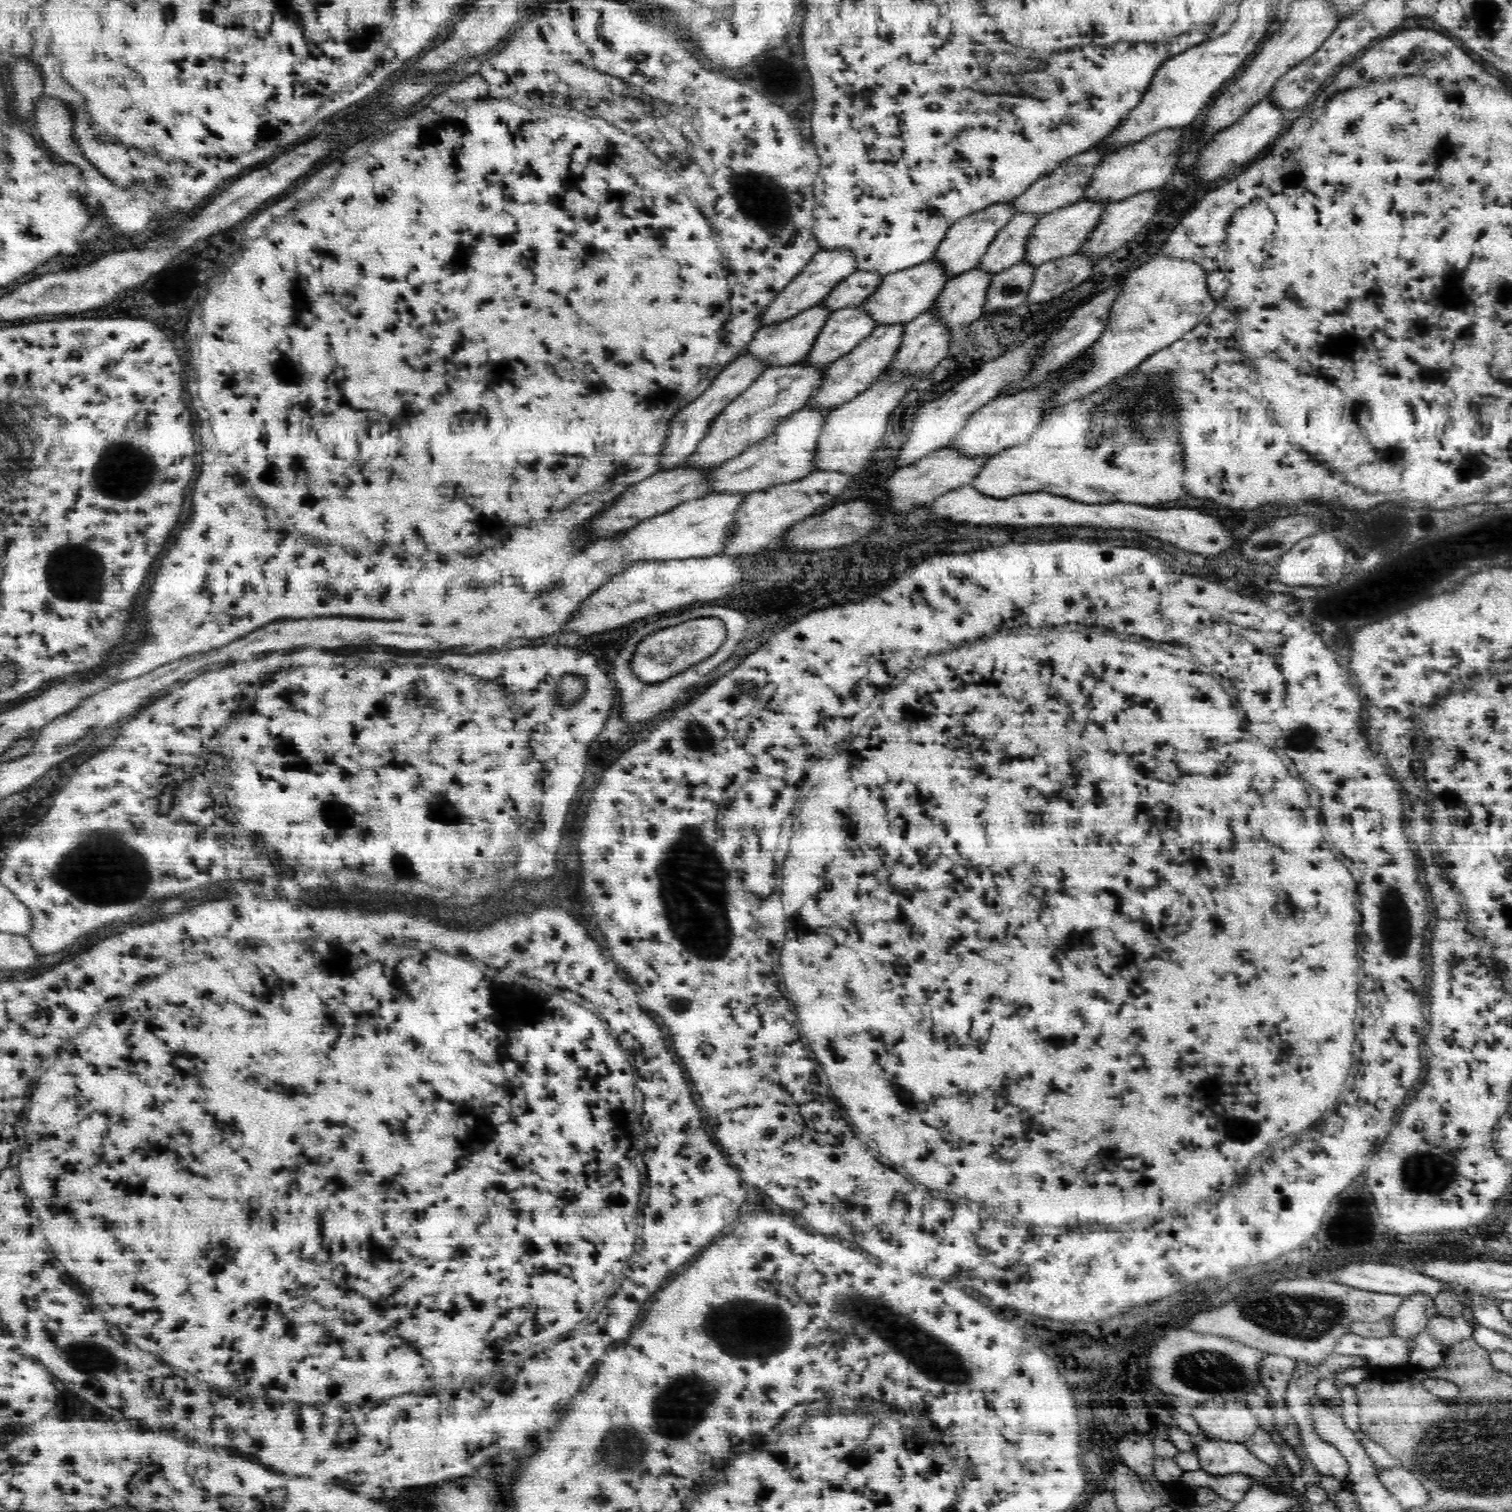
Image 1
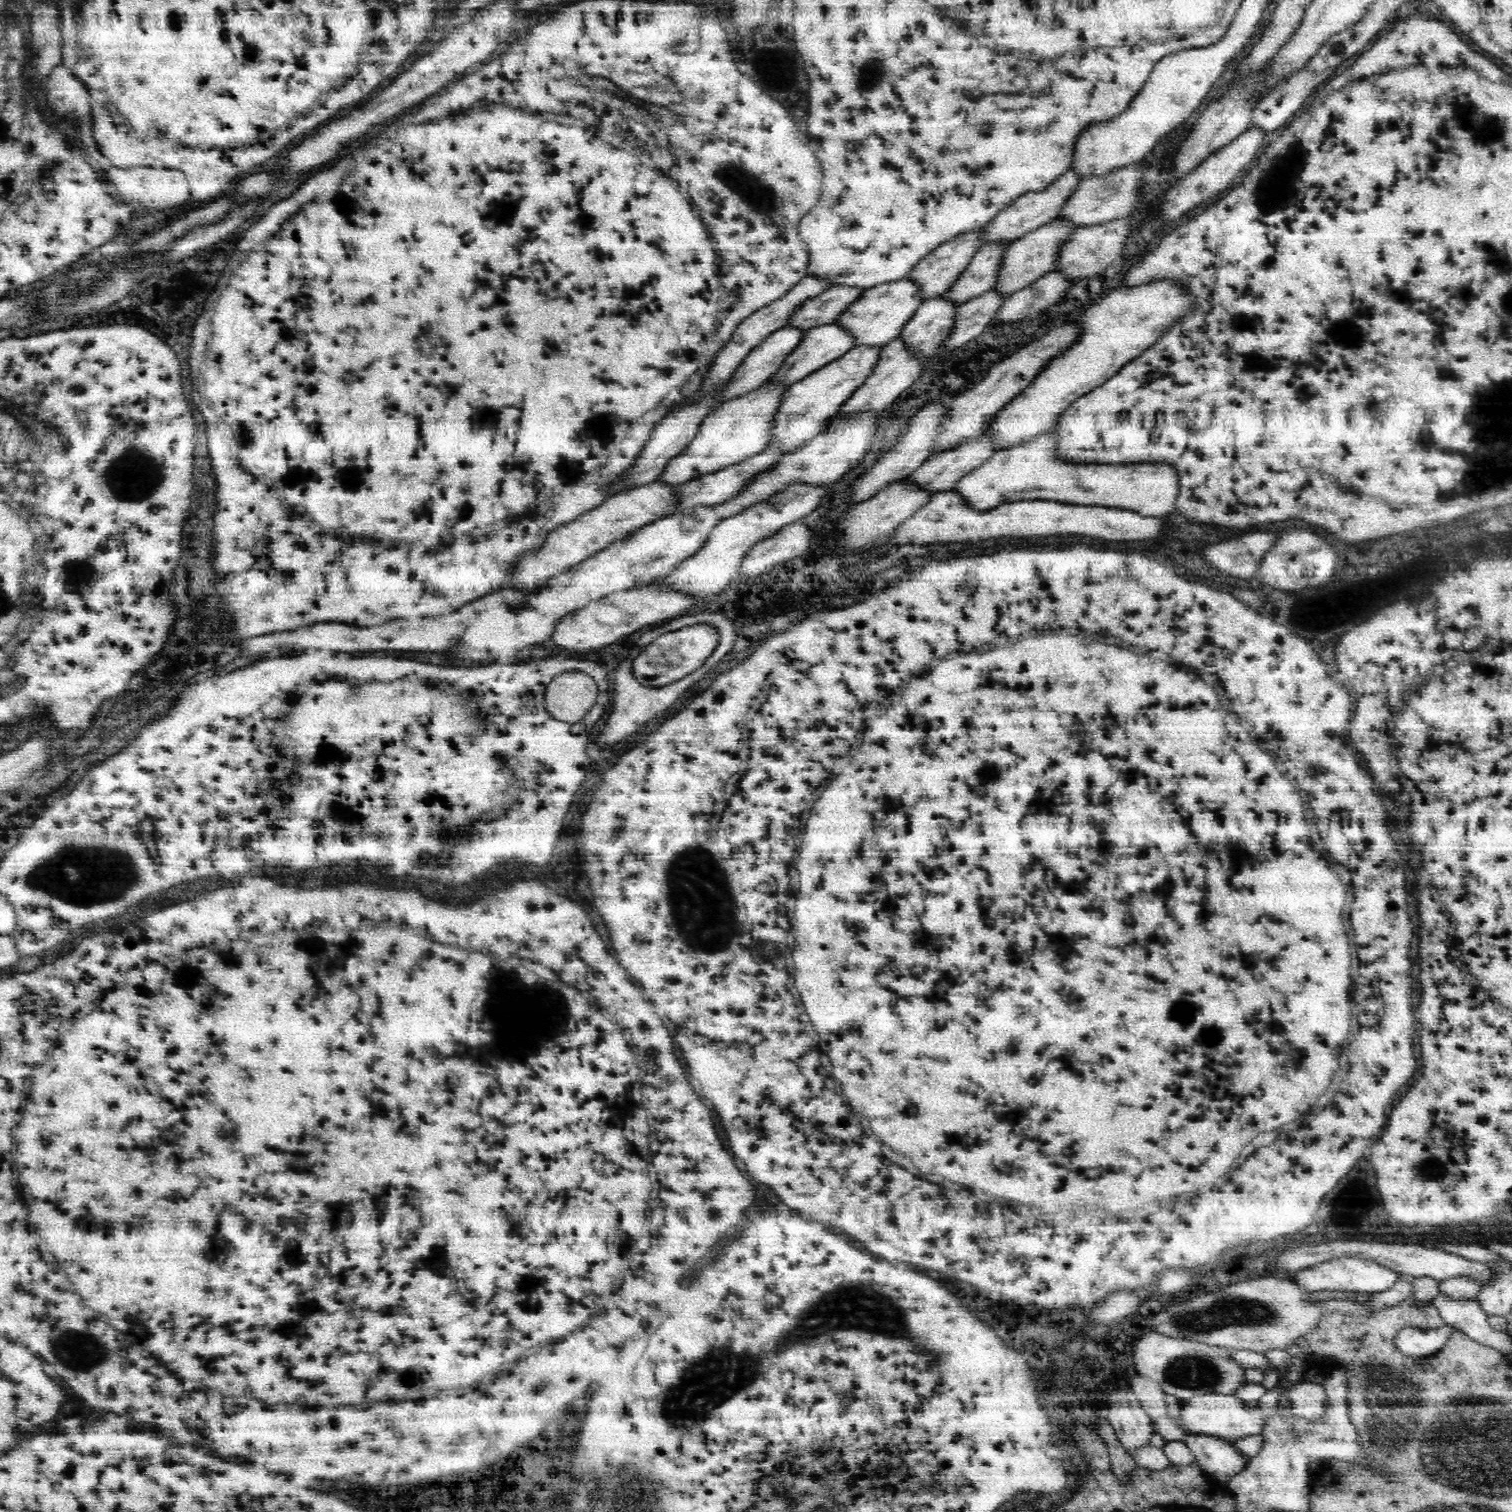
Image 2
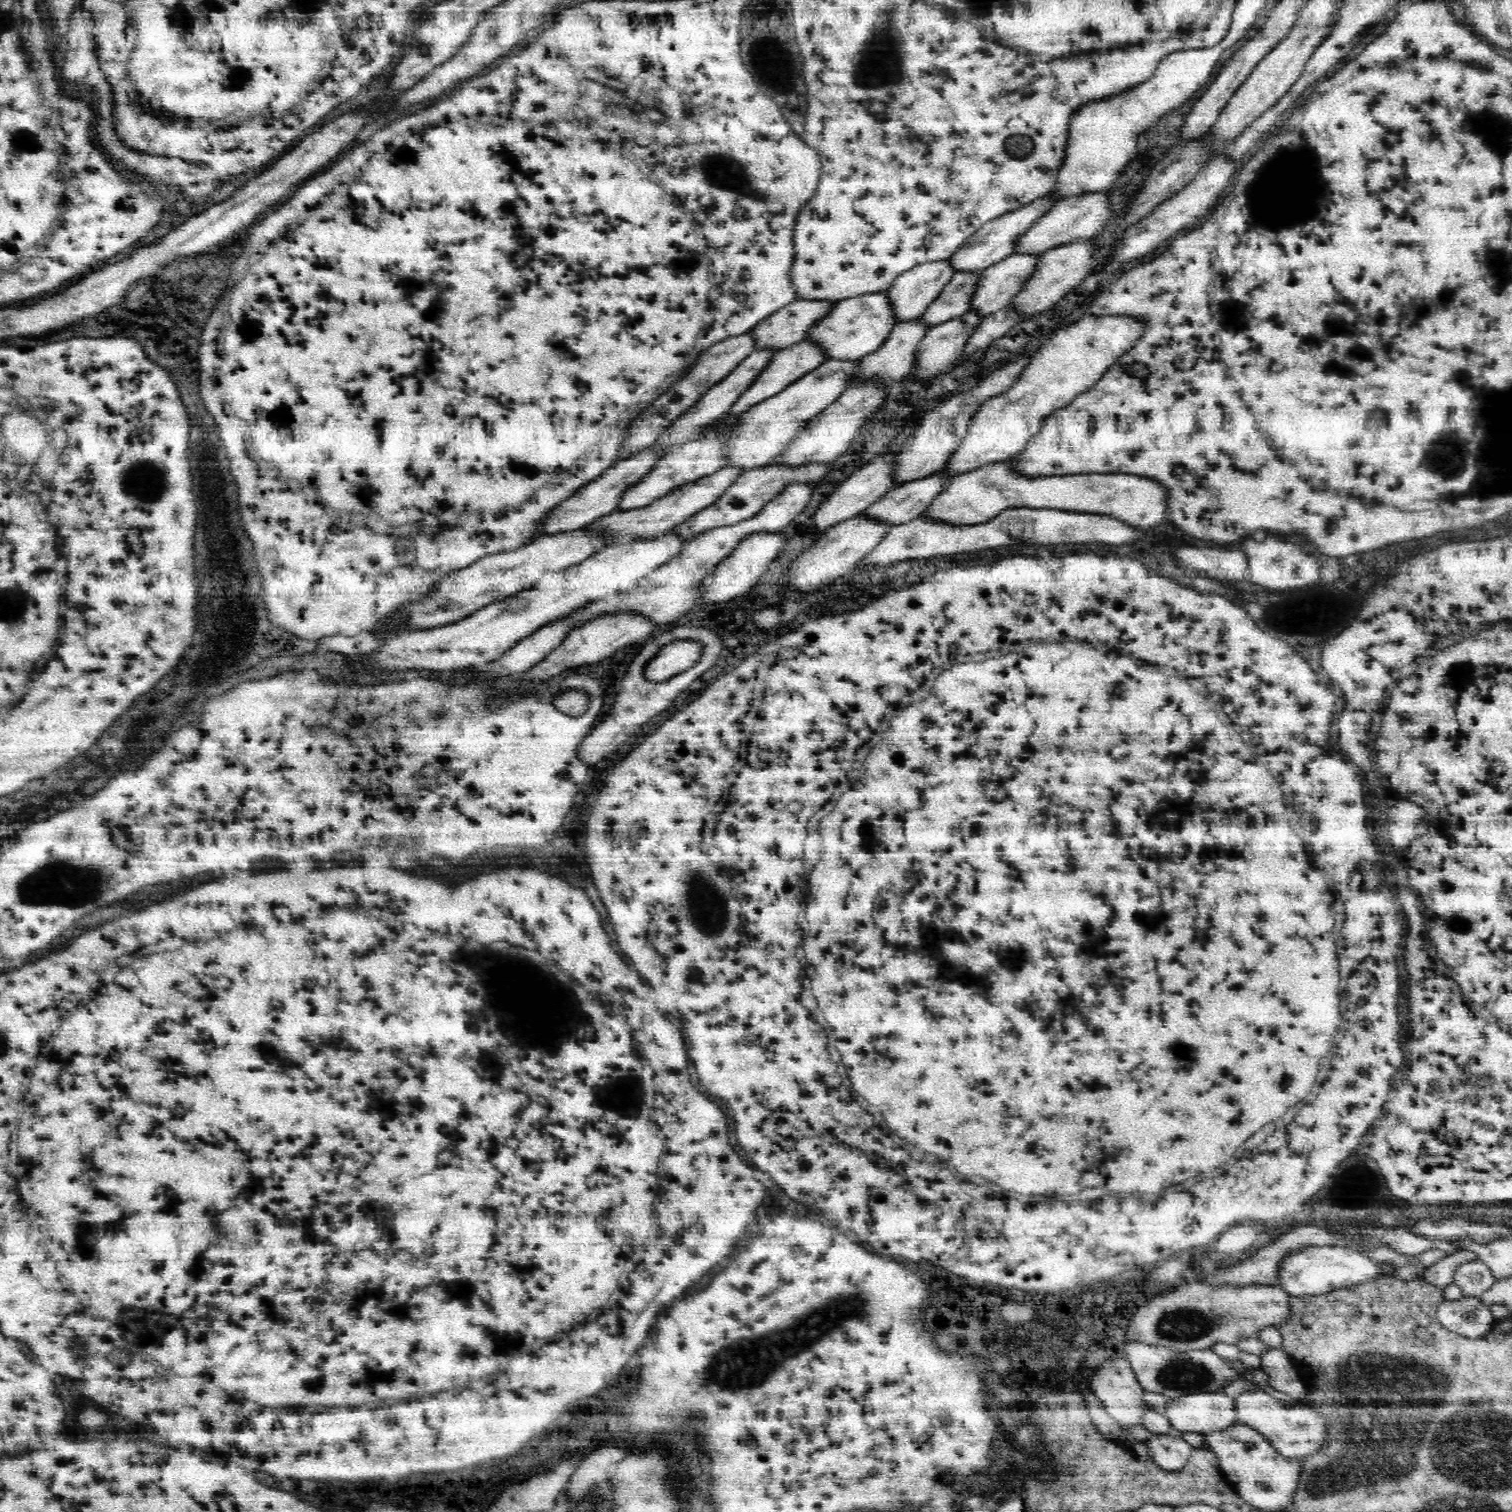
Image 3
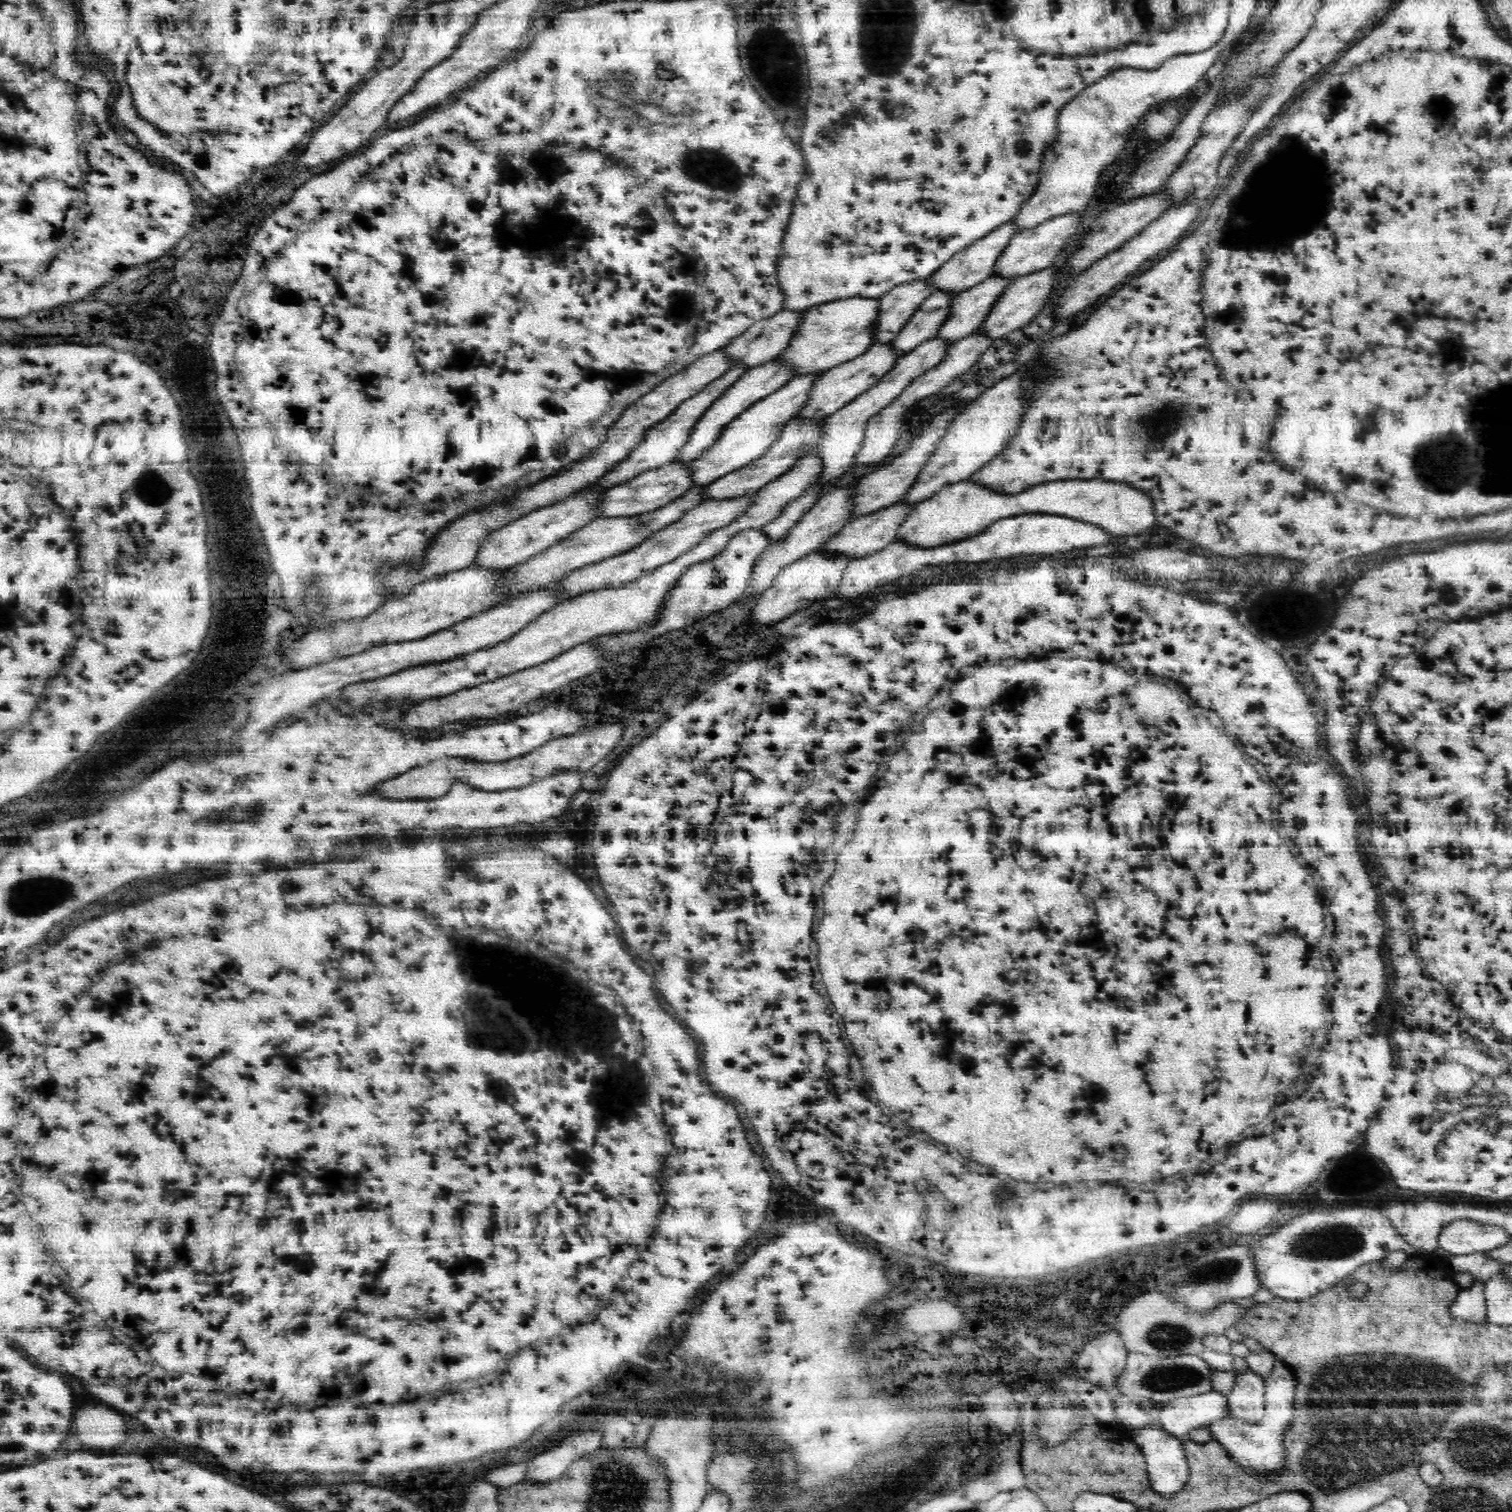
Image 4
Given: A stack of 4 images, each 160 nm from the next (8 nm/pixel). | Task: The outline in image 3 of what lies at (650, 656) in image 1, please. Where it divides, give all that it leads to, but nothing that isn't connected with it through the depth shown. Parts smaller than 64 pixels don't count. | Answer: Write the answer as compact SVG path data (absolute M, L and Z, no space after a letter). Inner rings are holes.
M673 638L655 649L654 656L644 667L644 678L650 682L664 682L688 668L692 668L704 652L704 644L698 640Z

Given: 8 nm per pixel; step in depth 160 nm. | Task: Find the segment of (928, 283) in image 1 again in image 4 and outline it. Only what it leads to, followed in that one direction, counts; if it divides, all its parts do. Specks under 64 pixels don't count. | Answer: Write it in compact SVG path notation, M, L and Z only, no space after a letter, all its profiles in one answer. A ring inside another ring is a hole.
M852 297L812 306L802 314L802 320L784 352L776 359L790 365L794 376L824 372L848 362L872 348L879 299Z

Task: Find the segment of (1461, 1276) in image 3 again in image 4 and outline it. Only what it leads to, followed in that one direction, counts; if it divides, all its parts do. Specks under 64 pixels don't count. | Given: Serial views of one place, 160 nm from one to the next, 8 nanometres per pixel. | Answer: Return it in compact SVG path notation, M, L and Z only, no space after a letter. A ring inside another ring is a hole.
M1475 1253L1470 1255L1447 1255L1450 1258L1450 1268L1455 1274L1457 1272L1470 1272L1473 1280L1482 1280L1486 1283L1494 1274L1501 1272L1504 1264L1498 1260L1484 1257L1484 1253Z

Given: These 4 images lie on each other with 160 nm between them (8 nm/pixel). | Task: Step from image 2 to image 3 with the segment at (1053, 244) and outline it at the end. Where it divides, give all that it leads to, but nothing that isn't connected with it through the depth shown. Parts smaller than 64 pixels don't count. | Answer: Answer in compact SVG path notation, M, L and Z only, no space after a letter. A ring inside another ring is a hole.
M1013 252L996 265L987 266L980 272L971 310L985 317L1009 306L1036 270L1038 260L1038 255Z

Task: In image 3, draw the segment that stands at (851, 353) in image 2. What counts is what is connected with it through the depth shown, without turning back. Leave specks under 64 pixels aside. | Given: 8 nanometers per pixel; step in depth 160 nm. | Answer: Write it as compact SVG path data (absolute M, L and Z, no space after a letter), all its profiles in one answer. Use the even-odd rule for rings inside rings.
M827 359L824 364L798 378L782 392L750 407L750 410L738 417L738 426L728 440L728 466L742 470L770 465L784 450L788 449L792 440L798 438L800 430L806 426L810 418L820 414L824 408L834 404L838 397L849 387L860 360Z

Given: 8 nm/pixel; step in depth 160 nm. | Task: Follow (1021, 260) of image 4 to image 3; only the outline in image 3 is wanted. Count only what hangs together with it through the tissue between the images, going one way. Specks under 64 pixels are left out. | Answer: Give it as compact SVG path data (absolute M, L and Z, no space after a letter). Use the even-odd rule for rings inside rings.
M1109 191L1106 193L1092 192L1082 196L1070 196L1060 198L1042 218L1038 218L1033 228L1027 231L1020 240L1013 252L1030 253L1040 256L1045 250L1055 246L1080 239L1091 239L1100 230L1106 229L1112 211L1118 206L1110 206Z

